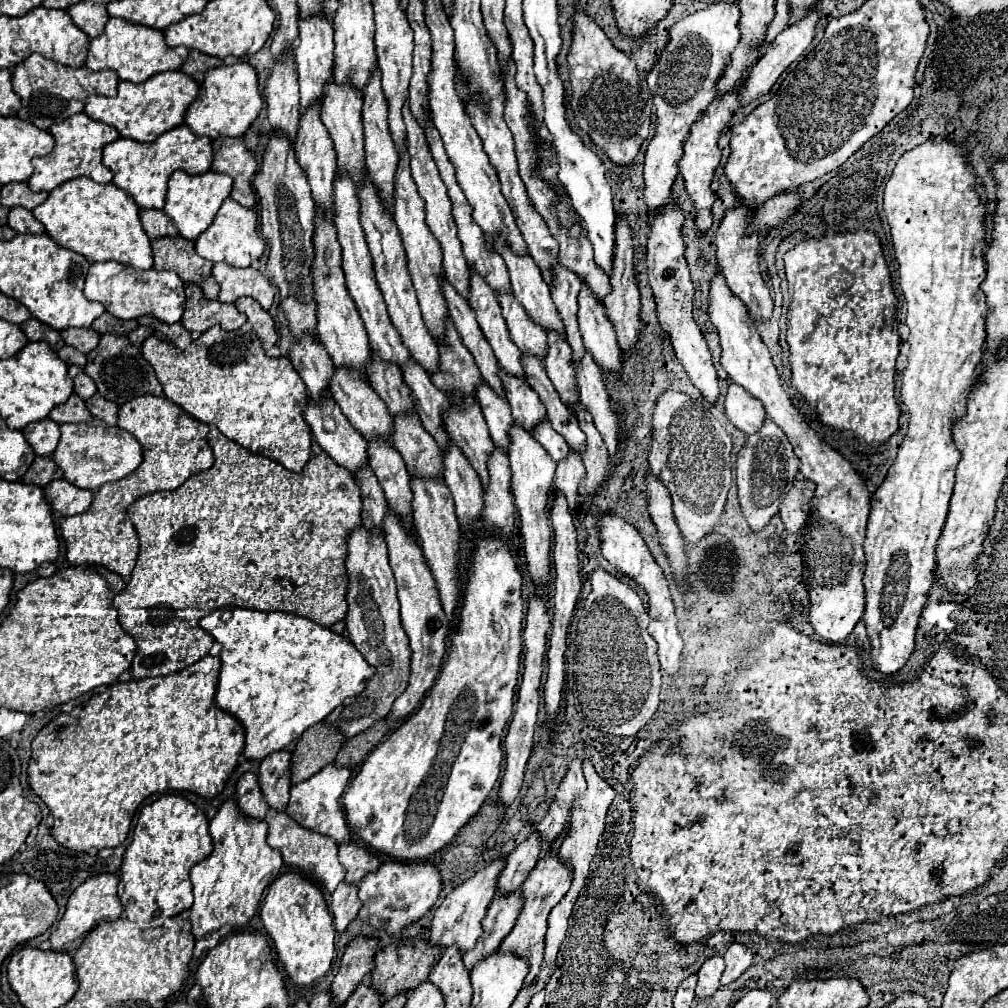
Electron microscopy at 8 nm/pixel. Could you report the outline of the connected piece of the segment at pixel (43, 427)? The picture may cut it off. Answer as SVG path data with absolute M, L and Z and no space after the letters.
M44 418L44 420L38 420L38 422L32 422L28 424L22 434L26 436L28 444L34 448L36 454L40 456L50 456L56 446L58 446L58 440L60 440L60 426L50 420L50 418Z

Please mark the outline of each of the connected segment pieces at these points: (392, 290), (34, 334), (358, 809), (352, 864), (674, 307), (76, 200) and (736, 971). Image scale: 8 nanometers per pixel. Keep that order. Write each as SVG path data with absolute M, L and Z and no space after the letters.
M366 178L366 186L362 188L362 192L358 192L358 200L360 200L360 222L366 232L368 248L370 248L372 260L374 260L376 280L384 294L384 302L388 306L390 320L392 320L394 328L398 330L398 334L402 336L402 342L410 350L414 362L418 362L426 372L436 374L438 362L440 362L440 352L438 352L438 346L434 344L432 336L426 332L426 324L422 320L416 292L414 292L414 286L410 280L410 272L406 268L406 254L404 254L404 246L400 240L400 232L398 232L394 220L390 218L390 214L382 208L376 188L372 188L372 182L368 178Z
M36 318L26 320L26 324L22 324L22 328L24 328L24 334L28 336L28 340L44 340L44 342L48 342L50 348L54 348L56 352L64 346L64 340L62 340L60 332L54 330L54 328L50 328L50 326L46 326L46 324L42 324L42 322L36 320Z
M480 530L460 620L450 638L450 648L436 684L426 694L422 706L370 752L342 796L350 830L374 852L400 862L430 860L436 852L446 848L480 810L500 774L500 738L512 716L514 688L520 672L520 632L522 576L508 546L498 536Z
M356 842L342 844L338 850L338 858L346 868L346 884L358 884L366 874L376 872L380 866L378 858L364 846L358 846Z
M670 202L664 208L658 208L652 222L650 222L650 236L648 236L648 282L654 292L654 300L658 306L658 322L670 334L672 346L676 350L676 358L686 368L690 380L702 390L708 402L716 402L718 398L718 378L716 368L712 364L712 356L708 344L692 318L692 296L694 286L690 280L690 270L684 258L684 240L682 240L682 226L684 226L682 210Z
M74 178L50 192L50 196L32 210L46 232L64 248L86 254L90 262L116 260L138 270L152 268L150 240L140 224L140 208L134 198L114 184L96 184L90 178Z
M732 942L724 954L724 960L726 960L726 968L724 968L720 982L726 986L726 984L734 982L752 964L752 952L746 944Z

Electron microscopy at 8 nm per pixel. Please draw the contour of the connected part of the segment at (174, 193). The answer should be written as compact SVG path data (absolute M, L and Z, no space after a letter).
M178 170L168 180L168 194L166 194L164 212L168 214L170 220L174 220L174 226L178 228L178 232L182 236L190 234L190 236L184 236L184 238L196 240L210 226L220 204L224 202L224 198L230 196L230 190L232 190L232 180L226 174L206 172L206 174L190 176L190 174Z

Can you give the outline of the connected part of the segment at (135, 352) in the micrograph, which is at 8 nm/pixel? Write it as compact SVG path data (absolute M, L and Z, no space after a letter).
M102 334L98 348L88 354L88 364L86 364L84 372L92 376L92 380L98 386L98 392L106 400L112 400L118 404L124 404L132 396L142 396L142 394L162 396L162 384L158 382L152 364L142 356L140 348L130 344L130 340L126 336Z

